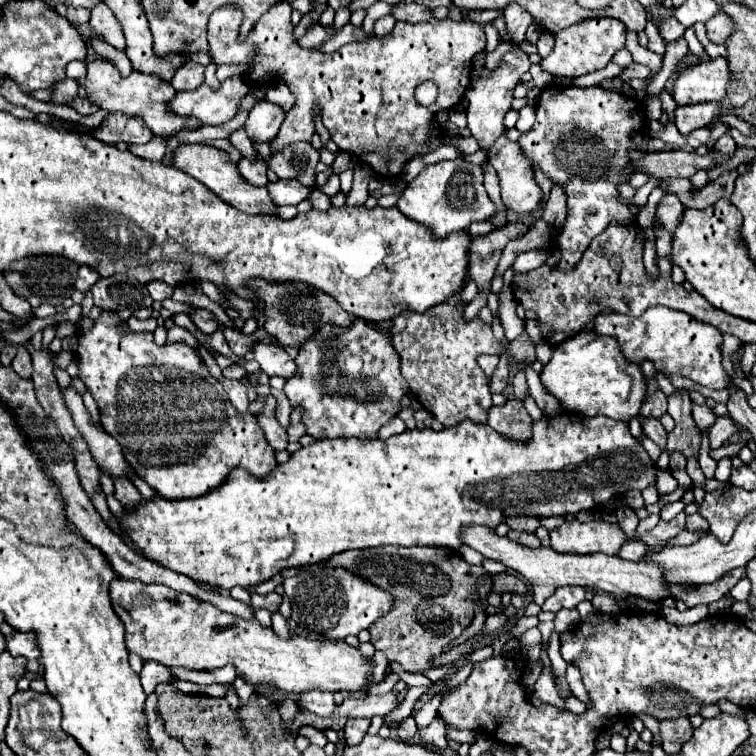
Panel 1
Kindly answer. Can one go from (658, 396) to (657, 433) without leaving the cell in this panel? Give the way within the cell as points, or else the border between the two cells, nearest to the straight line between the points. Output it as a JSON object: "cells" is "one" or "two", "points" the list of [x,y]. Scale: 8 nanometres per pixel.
{"cells":"two","points":[[639,415],[645,418],[654,417],[656,420],[660,421]]}

